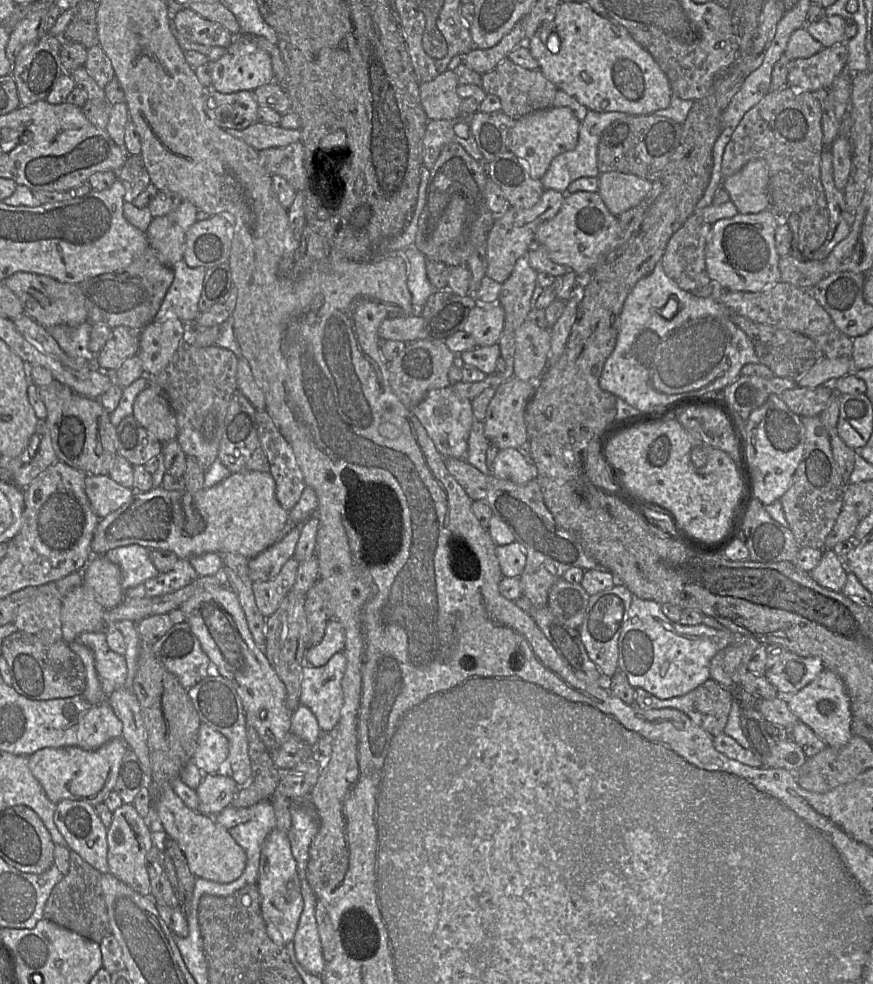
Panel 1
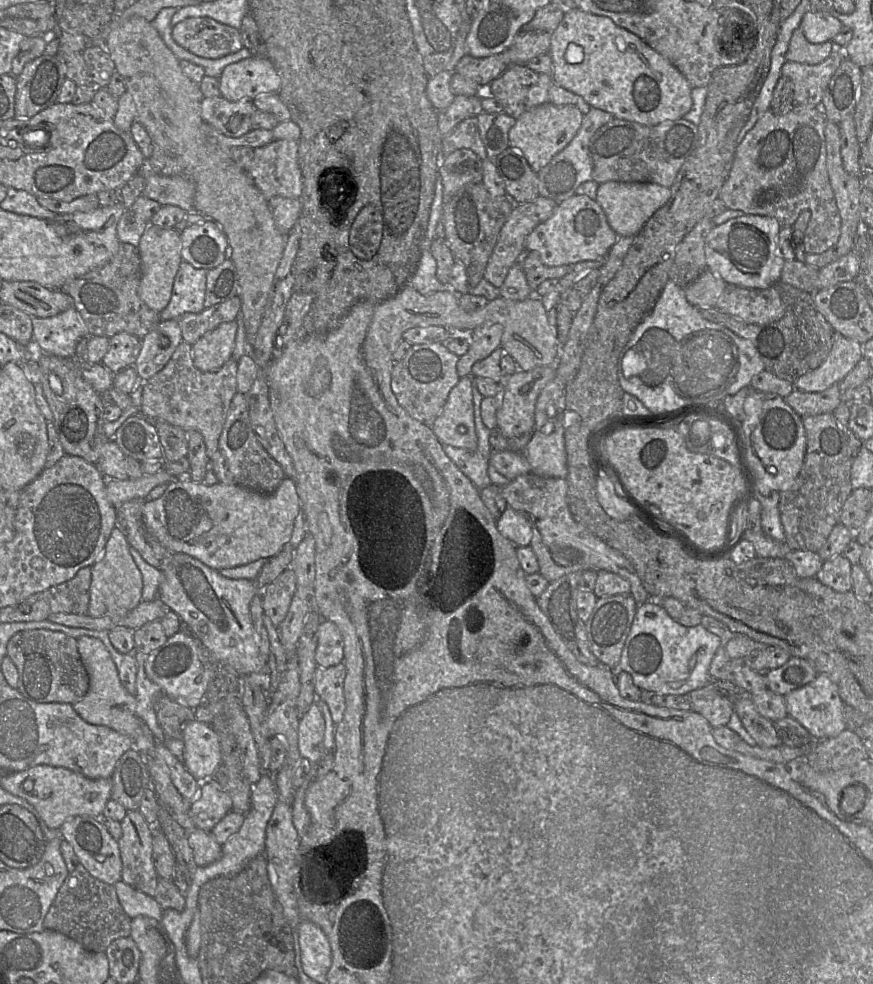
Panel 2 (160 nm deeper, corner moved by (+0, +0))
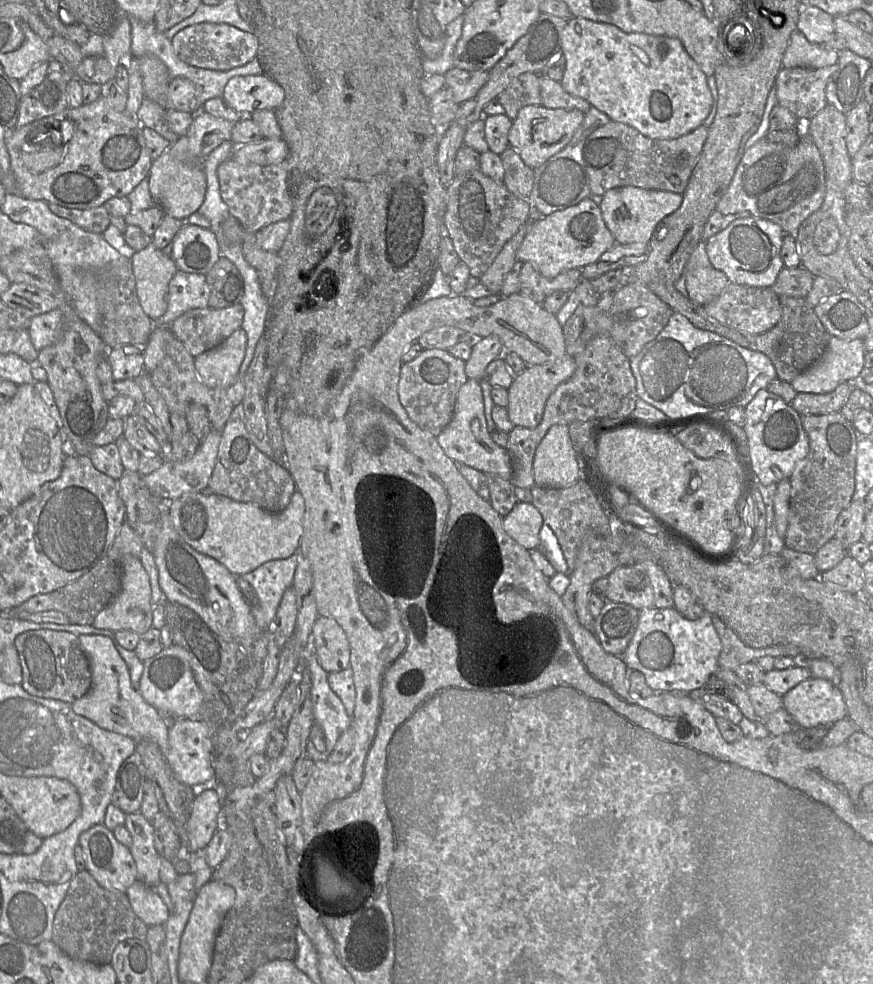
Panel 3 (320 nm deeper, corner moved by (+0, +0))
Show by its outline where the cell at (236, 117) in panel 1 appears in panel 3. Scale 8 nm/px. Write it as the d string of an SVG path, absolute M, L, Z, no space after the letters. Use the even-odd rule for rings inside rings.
M199 111L194 114L193 122L187 133L180 136L178 140L171 144L170 147L161 154L157 159L152 161L149 179L149 191L155 205L159 206L165 215L177 218L185 223L186 219L193 213L197 212L204 201L207 189L207 179L204 169L206 157L224 141L231 140L234 123L213 116L205 111Z

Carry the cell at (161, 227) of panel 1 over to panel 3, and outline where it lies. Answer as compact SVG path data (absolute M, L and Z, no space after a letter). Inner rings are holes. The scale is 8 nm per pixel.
M150 243L131 257L135 288L146 315L153 321L167 309L168 284L177 272L170 255Z

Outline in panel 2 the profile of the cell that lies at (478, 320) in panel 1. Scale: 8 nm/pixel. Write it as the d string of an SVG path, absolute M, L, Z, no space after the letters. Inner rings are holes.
M485 324L473 329L469 334L470 348L456 365L460 378L472 375L472 366L488 357L495 349L501 347L504 328L501 324Z

